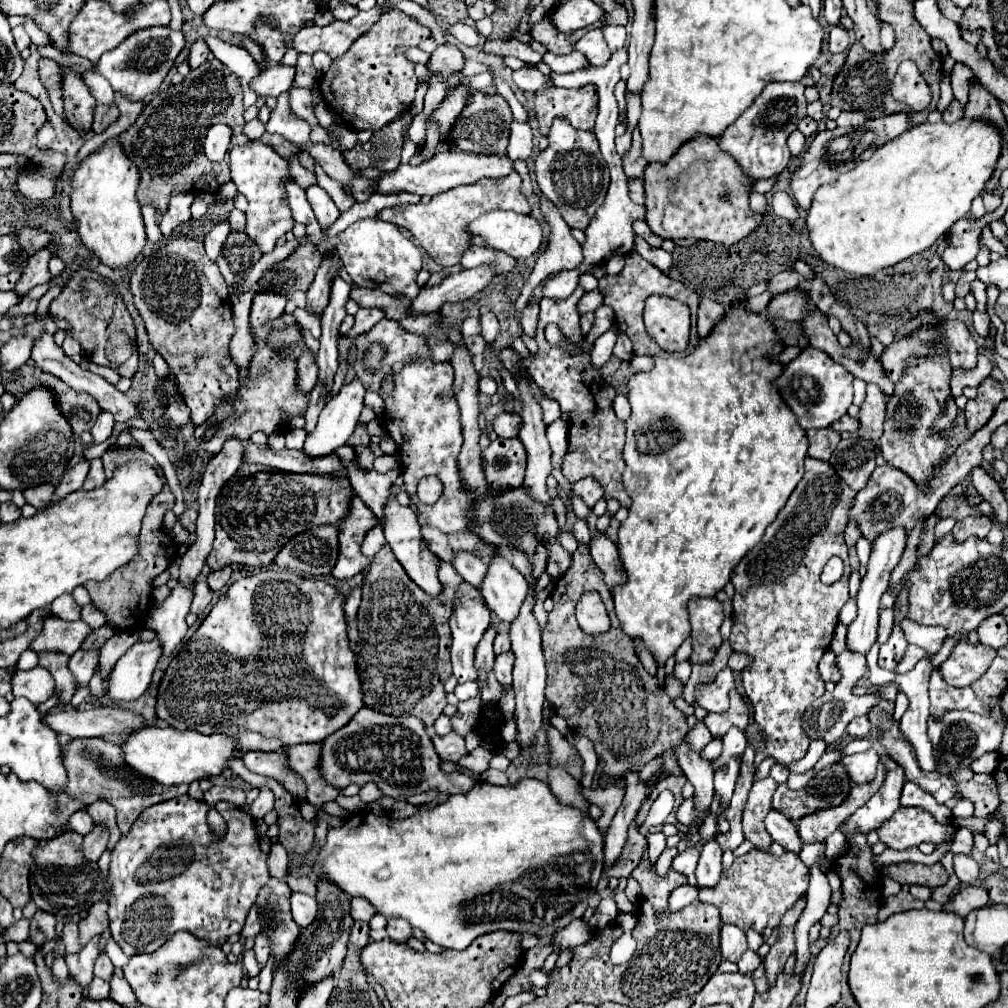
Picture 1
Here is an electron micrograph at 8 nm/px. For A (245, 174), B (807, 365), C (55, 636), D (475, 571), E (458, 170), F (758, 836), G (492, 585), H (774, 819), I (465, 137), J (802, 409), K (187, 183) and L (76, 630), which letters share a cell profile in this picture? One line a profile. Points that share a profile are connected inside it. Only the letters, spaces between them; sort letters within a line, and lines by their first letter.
A
B J
C L
D
E
F
G
H
I
K

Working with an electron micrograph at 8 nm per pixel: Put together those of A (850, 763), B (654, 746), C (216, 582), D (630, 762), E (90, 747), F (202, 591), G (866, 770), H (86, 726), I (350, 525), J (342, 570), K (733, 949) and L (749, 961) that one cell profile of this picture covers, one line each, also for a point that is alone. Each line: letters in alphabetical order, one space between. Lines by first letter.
A G
B D
C
E
F
H
I J
K
L

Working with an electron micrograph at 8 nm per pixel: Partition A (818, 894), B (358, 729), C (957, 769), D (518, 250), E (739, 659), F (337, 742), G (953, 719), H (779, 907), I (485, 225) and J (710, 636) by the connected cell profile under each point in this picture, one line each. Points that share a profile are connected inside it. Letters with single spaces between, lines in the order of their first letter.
A
B F
C G
D I
E
H
J

